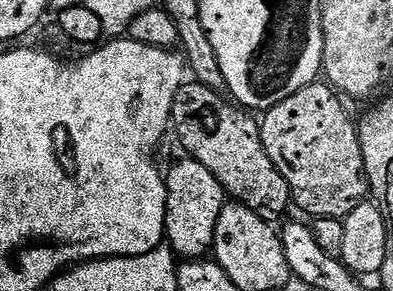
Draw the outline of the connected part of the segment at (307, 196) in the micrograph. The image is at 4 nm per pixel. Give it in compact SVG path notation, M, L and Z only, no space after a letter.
M316 81L310 86L300 88L300 92L288 96L288 100L265 111L260 122L262 143L280 176L288 180L293 205L310 214L311 219L344 219L352 212L352 208L363 202L368 194L366 165L358 139L358 127L355 119L352 120L346 115L341 101L343 102L343 99L329 85Z

